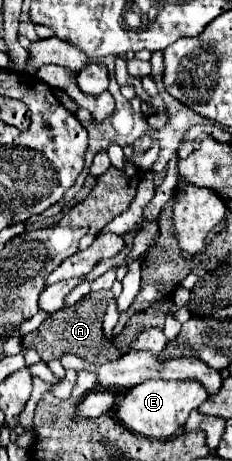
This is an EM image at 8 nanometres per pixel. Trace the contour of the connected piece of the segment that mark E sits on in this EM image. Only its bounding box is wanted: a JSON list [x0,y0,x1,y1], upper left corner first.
[114,379,208,439]

